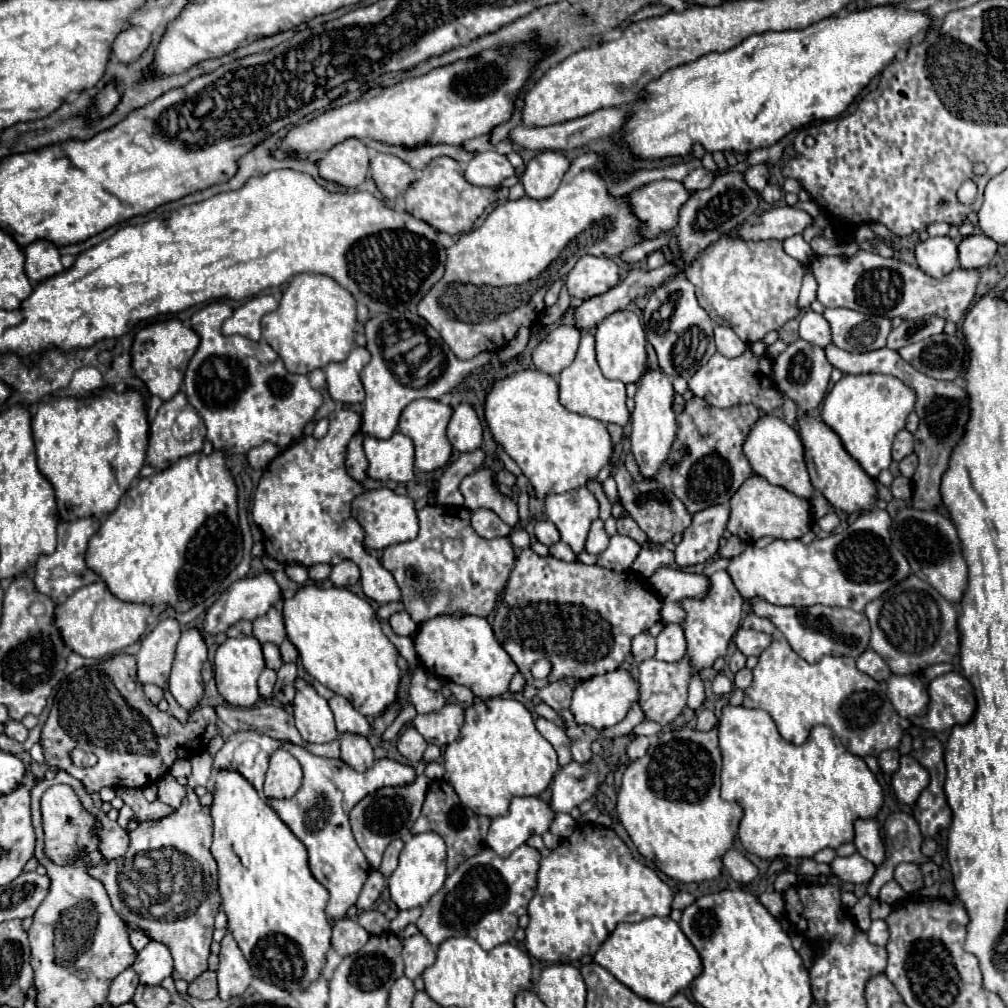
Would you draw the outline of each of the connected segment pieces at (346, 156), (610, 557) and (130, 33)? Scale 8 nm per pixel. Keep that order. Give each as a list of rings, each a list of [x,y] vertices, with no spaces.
[[[347,138],[325,152],[319,162],[319,176],[343,188],[359,186],[369,172],[369,150],[357,138]]]
[[[615,534],[609,542],[609,548],[599,554],[597,564],[615,572],[627,572],[633,566],[639,550],[641,546],[635,540],[631,540],[629,536]]]
[[[129,26],[129,28],[123,28],[115,42],[111,44],[111,56],[115,56],[119,62],[133,62],[135,58],[139,58],[145,48],[149,46],[151,42],[151,34],[143,28],[135,28],[135,26]]]

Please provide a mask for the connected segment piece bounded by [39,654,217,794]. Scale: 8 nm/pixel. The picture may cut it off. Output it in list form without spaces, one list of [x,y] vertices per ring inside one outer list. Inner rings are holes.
[[[117,654],[95,666],[75,670],[55,694],[43,728],[45,736],[41,730],[39,744],[43,746],[47,766],[71,774],[89,794],[99,792],[103,786],[143,788],[149,780],[157,782],[177,758],[197,756],[203,752],[203,744],[217,734],[217,714],[213,708],[195,708],[183,726],[177,718],[161,712],[145,698],[143,686],[135,680],[135,672],[135,658],[129,654]],[[73,748],[93,752],[99,762],[93,768],[73,766],[69,756]]]

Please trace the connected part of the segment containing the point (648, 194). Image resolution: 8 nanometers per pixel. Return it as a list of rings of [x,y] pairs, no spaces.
[[[655,180],[629,192],[627,204],[639,218],[639,234],[643,240],[651,240],[675,230],[679,208],[687,202],[691,192],[675,180]]]

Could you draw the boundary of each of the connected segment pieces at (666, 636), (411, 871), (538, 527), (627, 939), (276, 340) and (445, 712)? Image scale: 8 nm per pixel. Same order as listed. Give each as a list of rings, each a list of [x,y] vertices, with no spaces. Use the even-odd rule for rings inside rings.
[[[665,624],[663,632],[657,636],[657,660],[663,662],[675,662],[683,658],[683,652],[687,650],[687,642],[683,636],[683,628],[679,624]]]
[[[423,832],[415,834],[409,842],[405,842],[401,854],[399,854],[399,866],[389,876],[389,892],[391,900],[397,904],[399,910],[409,910],[415,906],[425,906],[429,898],[441,890],[447,872],[445,872],[445,842],[435,832]]]
[[[539,520],[539,522],[535,524],[535,536],[537,536],[537,540],[539,540],[541,544],[545,544],[545,546],[551,546],[551,544],[559,542],[559,532],[557,532],[555,524],[551,524],[549,520]]]
[[[653,916],[635,924],[619,924],[595,954],[595,962],[609,970],[621,984],[631,988],[635,994],[653,1002],[667,1002],[679,990],[687,988],[693,978],[697,978],[703,970],[697,950],[681,932],[679,924],[673,922],[669,916]]]
[[[297,274],[281,298],[281,308],[263,316],[263,338],[281,356],[291,374],[309,374],[331,362],[343,362],[353,348],[355,298],[325,274]]]
[[[445,704],[439,712],[417,714],[411,724],[429,744],[443,748],[459,734],[463,724],[463,708],[457,704]]]

